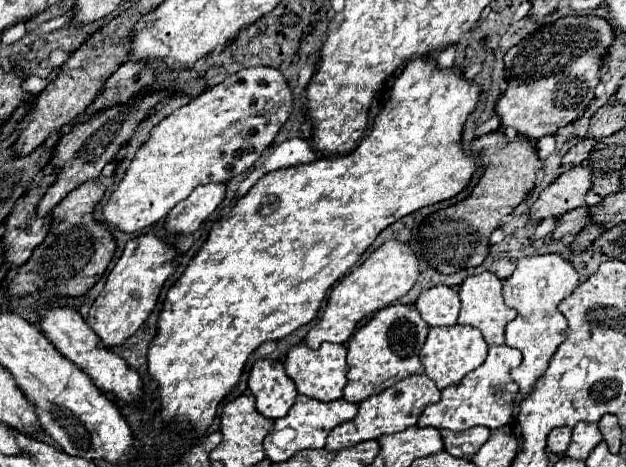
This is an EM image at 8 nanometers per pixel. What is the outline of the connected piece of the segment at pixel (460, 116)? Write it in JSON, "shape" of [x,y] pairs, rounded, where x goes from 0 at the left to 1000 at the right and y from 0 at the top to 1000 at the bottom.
{"shape":[[[671,122],[661,126],[649,139],[649,148],[642,152],[642,161],[636,165],[636,173],[629,178],[626,195],[623,195],[623,212],[617,216],[617,225],[610,229],[607,246],[597,255],[597,276],[591,281],[591,289],[585,289],[575,310],[546,336],[511,336],[498,349],[486,349],[486,353],[473,353],[473,358],[460,358],[460,362],[444,362],[444,366],[431,366],[425,370],[419,383],[409,388],[409,396],[371,443],[371,452],[364,460],[358,460],[355,469],[348,469],[339,482],[339,495],[329,512],[329,520],[323,525],[323,533],[316,537],[316,546],[304,559],[304,567],[297,572],[297,580],[291,585],[291,593],[272,615],[262,662],[256,670],[252,683],[252,713],[246,722],[246,730],[240,734],[236,747],[236,799],[252,816],[252,833],[256,833],[256,859],[259,859],[259,893],[265,901],[275,901],[281,893],[297,893],[310,923],[316,931],[326,931],[329,919],[339,910],[348,867],[351,859],[367,842],[367,833],[380,820],[390,777],[396,769],[396,760],[419,739],[422,730],[435,730],[435,726],[450,726],[457,717],[463,717],[466,709],[473,709],[476,700],[495,692],[505,675],[508,662],[521,636],[521,623],[543,597],[550,593],[575,555],[575,546],[597,520],[597,512],[607,503],[607,495],[613,495],[620,482],[626,482],[629,473],[642,469],[645,460],[655,460],[681,439],[693,439],[700,430],[712,430],[728,422],[735,409],[741,409],[754,383],[754,375],[760,370],[760,345],[748,332],[741,332],[735,302],[738,302],[738,276],[744,255],[751,251],[751,242],[757,242],[760,221],[767,212],[770,186],[760,182],[757,173],[748,173],[741,165],[738,152],[732,148],[703,148],[696,126],[687,122]]]}

